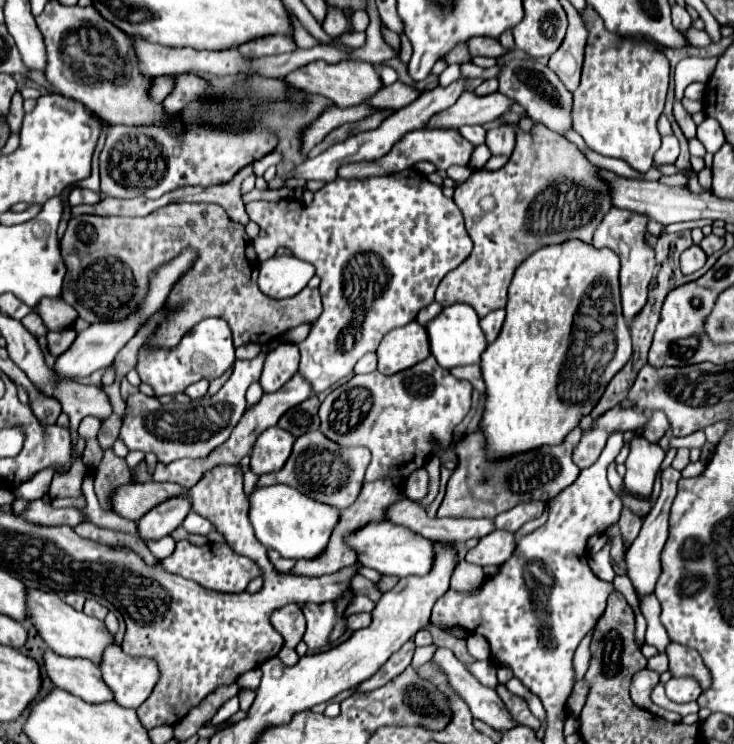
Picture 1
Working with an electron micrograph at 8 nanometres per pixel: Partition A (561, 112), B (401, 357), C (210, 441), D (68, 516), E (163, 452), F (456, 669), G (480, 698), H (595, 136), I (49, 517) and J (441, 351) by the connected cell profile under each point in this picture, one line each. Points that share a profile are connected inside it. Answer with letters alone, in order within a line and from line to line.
A
B
C E
D I
F G
H
J

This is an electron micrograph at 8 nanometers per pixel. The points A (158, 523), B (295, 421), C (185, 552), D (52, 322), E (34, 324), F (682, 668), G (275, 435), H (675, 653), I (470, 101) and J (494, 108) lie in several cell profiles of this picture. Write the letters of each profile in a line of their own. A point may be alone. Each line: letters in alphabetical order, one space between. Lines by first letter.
A
B
C
D
E
F H
G
I J

